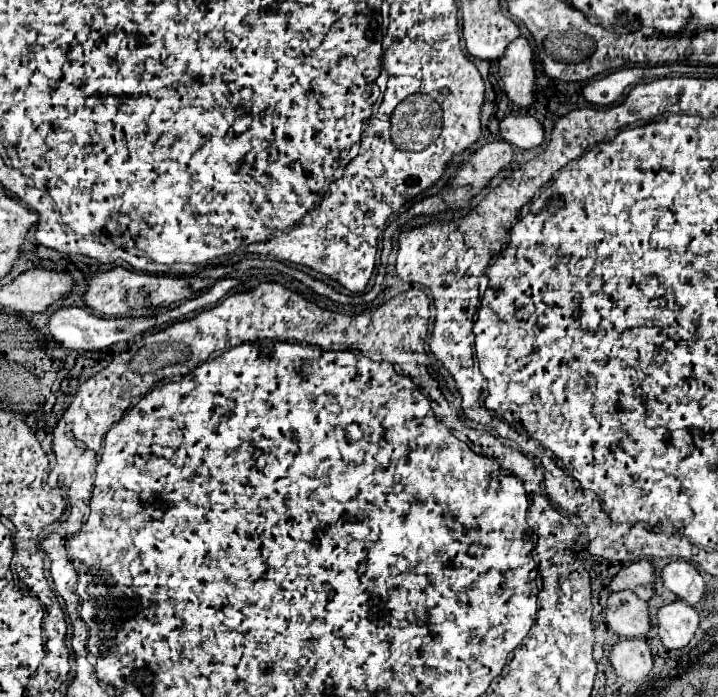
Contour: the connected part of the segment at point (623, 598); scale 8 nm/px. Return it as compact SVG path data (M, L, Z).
M632 590L612 592L606 622L622 638L644 638L652 628L648 602L640 600Z

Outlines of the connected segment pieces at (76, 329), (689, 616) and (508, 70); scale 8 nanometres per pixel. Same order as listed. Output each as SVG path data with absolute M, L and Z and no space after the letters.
M62 308L48 322L54 342L70 350L102 350L118 342L122 328L128 322L122 318L102 318L84 308Z
M674 600L658 612L658 634L668 650L682 650L694 636L700 622L698 610L684 604L684 600Z
M524 36L516 38L500 64L500 76L504 80L504 90L516 106L530 106L536 100L536 64L534 52Z

